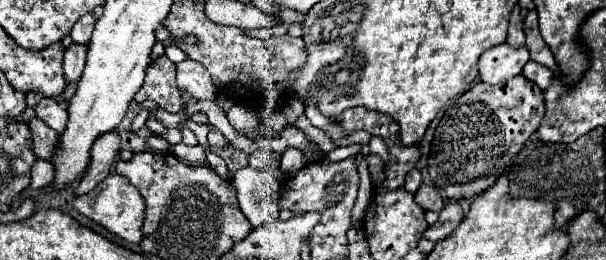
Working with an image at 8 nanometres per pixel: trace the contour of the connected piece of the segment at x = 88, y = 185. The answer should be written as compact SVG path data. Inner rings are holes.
M116 131L104 133L94 141L90 165L84 171L78 187L74 189L76 197L86 195L88 191L92 191L110 173L110 167L112 167L114 159L118 157L118 149L120 149L120 137L118 137Z

